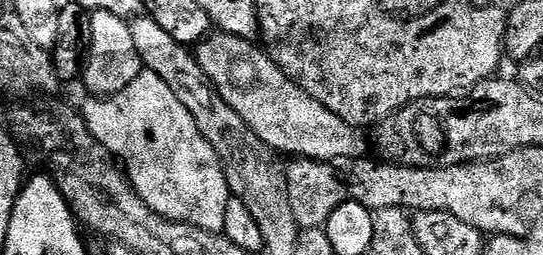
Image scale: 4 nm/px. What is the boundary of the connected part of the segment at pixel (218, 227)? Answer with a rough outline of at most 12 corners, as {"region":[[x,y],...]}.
{"region":[[152,70],[81,106],[127,181],[222,231],[223,165]]}

